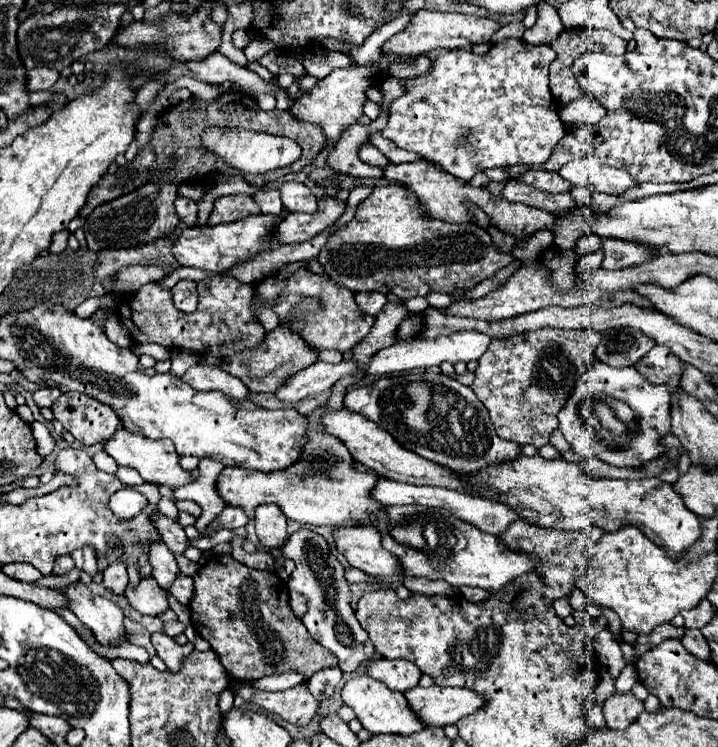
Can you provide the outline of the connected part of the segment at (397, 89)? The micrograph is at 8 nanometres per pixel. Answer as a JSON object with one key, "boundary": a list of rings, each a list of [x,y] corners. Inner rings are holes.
{"boundary":[[[388,76],[388,78],[382,82],[382,86],[380,86],[380,90],[382,90],[382,94],[384,94],[382,110],[388,110],[390,102],[392,102],[394,98],[398,98],[398,96],[404,94],[404,88],[406,88],[406,86],[404,86],[404,80],[402,80],[402,78]]]}

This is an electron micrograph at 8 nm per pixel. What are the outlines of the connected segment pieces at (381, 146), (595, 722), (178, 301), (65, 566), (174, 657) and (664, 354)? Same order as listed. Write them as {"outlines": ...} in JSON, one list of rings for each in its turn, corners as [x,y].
{"outlines":[[[[380,132],[370,134],[370,142],[372,142],[392,164],[404,164],[404,162],[418,162],[418,160],[424,160],[420,154],[400,150],[394,142],[388,142],[386,138],[382,138]]],[[[590,696],[590,700],[586,702],[586,712],[588,712],[588,720],[594,728],[604,728],[606,720],[602,716],[602,708],[594,702],[594,696]]],[[[180,280],[174,288],[172,288],[172,300],[176,310],[190,314],[196,310],[196,282],[192,280]]],[[[60,556],[60,558],[56,558],[56,562],[54,562],[54,574],[56,574],[56,576],[68,574],[72,568],[74,568],[74,562],[72,562],[70,556]]],[[[154,632],[152,634],[152,644],[156,648],[158,658],[164,660],[164,664],[168,666],[170,672],[178,672],[182,668],[182,662],[194,650],[194,646],[190,642],[184,644],[184,646],[180,646],[172,638],[168,638],[166,634],[160,634],[160,632]]],[[[654,346],[634,368],[640,370],[650,384],[670,384],[672,390],[678,386],[682,374],[680,360],[664,346]]]]}

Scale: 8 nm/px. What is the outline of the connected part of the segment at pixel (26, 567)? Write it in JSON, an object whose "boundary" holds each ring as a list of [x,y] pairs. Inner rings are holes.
{"boundary":[[[8,564],[8,566],[2,566],[2,570],[20,582],[38,582],[42,578],[42,574],[30,564]]]}

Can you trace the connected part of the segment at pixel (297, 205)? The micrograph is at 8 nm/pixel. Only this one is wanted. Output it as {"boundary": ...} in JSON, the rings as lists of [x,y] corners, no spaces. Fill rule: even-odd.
{"boundary":[[[288,180],[280,184],[280,196],[282,204],[288,208],[288,212],[316,212],[316,196],[306,184]]]}

